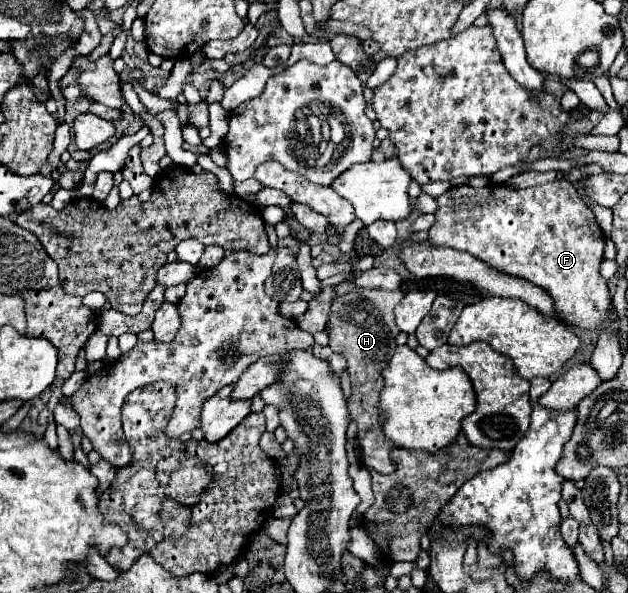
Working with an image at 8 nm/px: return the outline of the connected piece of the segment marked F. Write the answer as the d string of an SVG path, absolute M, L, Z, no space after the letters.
M557 179L545 185L533 187L533 195L521 197L519 189L511 185L487 185L481 189L459 185L455 189L445 191L437 197L439 209L435 211L435 223L429 229L427 243L433 247L453 247L457 251L467 251L477 259L489 263L495 269L501 269L509 275L519 275L539 287L543 287L559 307L559 315L565 323L573 323L579 327L595 327L609 317L611 297L605 279L599 273L599 265L603 261L605 237L601 227L595 233L595 215L591 207L579 197L573 183L565 179Z

